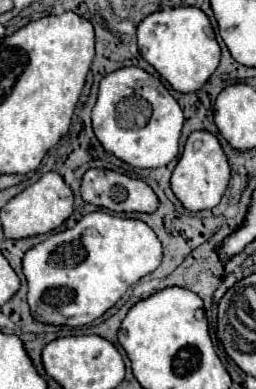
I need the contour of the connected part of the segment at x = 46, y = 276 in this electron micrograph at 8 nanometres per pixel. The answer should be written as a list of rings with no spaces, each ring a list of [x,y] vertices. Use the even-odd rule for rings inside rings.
[[[106,212],[86,214],[74,228],[52,234],[48,240],[30,248],[24,254],[22,266],[28,282],[28,304],[32,316],[46,324],[66,324],[66,326],[84,326],[92,324],[104,312],[108,312],[124,292],[136,284],[142,276],[154,272],[162,260],[162,244],[152,232],[152,228],[140,220],[120,218]]]

